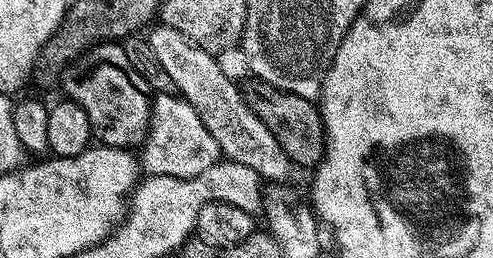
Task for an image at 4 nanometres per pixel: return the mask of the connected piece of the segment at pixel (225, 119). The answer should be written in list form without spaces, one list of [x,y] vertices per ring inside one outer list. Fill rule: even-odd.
[[[160,26],[151,36],[152,54],[157,57],[165,73],[173,80],[173,89],[193,105],[195,112],[201,117],[205,129],[213,133],[213,141],[217,141],[220,152],[230,162],[240,163],[253,173],[257,173],[260,180],[283,181],[287,174],[293,170],[293,164],[286,153],[277,145],[277,137],[261,125],[261,117],[249,109],[249,105],[243,100],[240,84],[234,83],[223,72],[220,60],[210,55],[205,49],[194,46],[181,33],[172,27]]]

